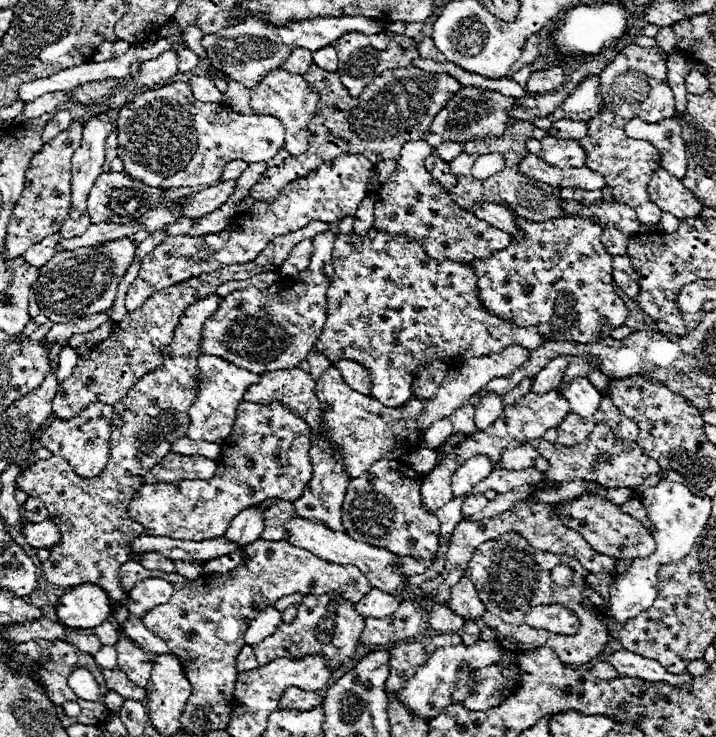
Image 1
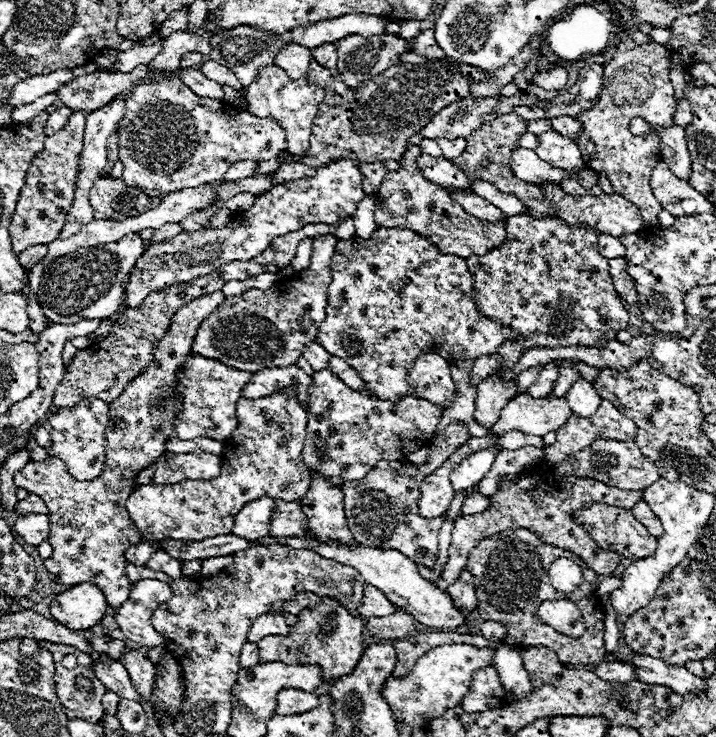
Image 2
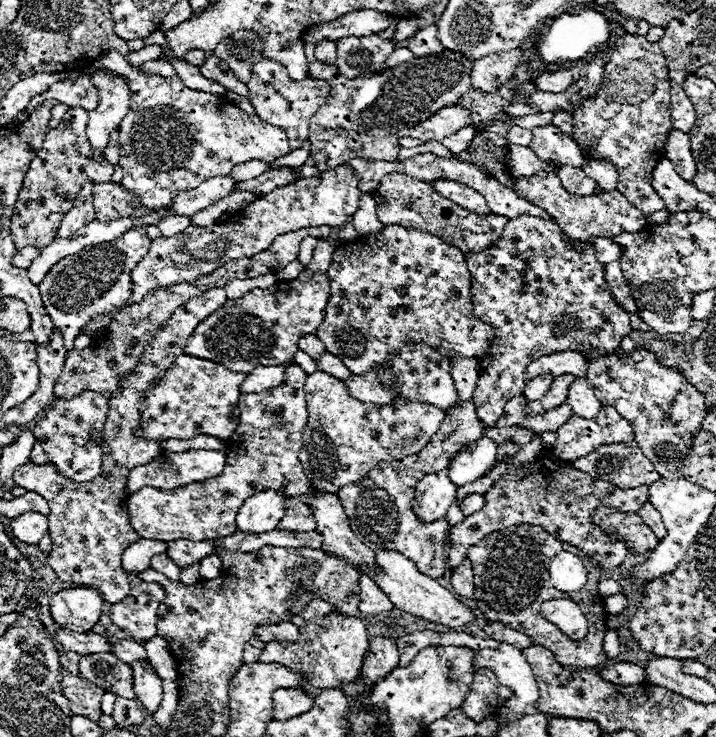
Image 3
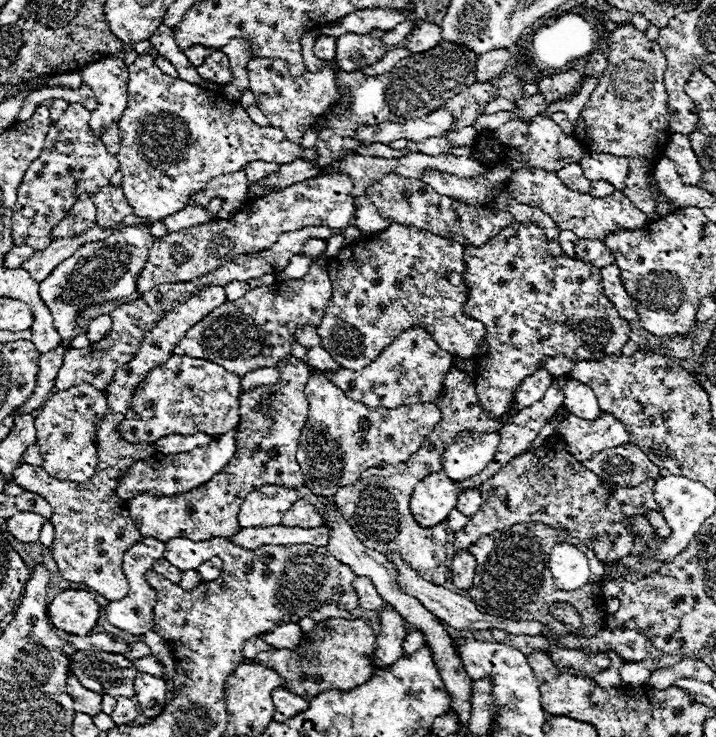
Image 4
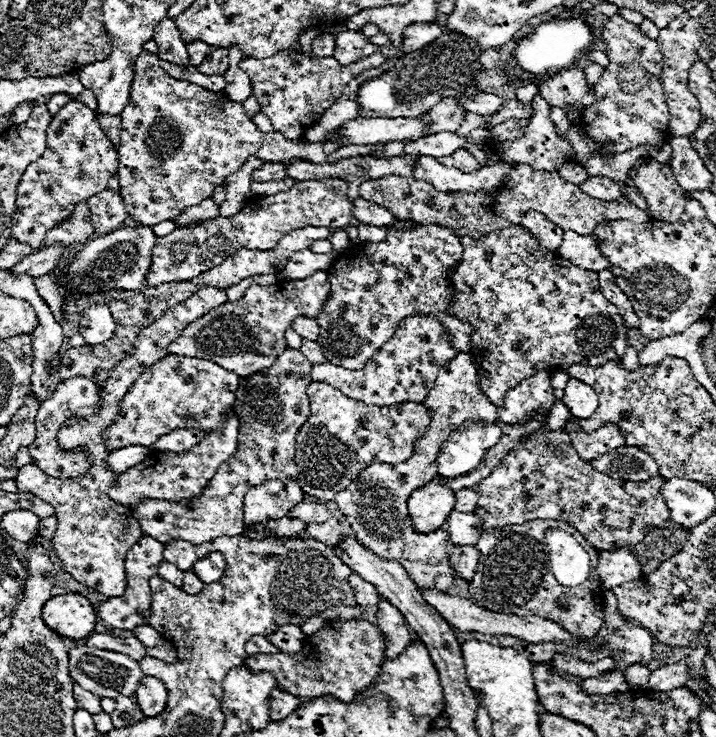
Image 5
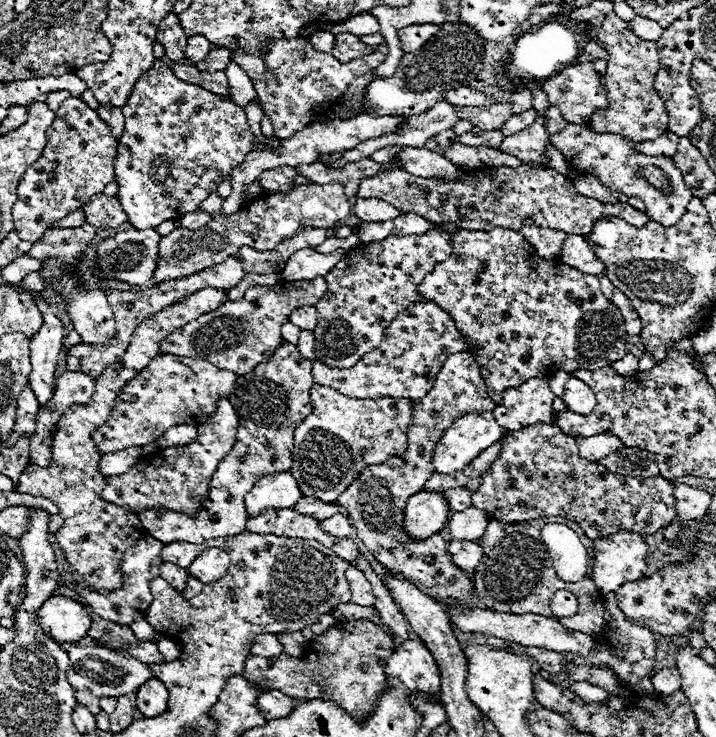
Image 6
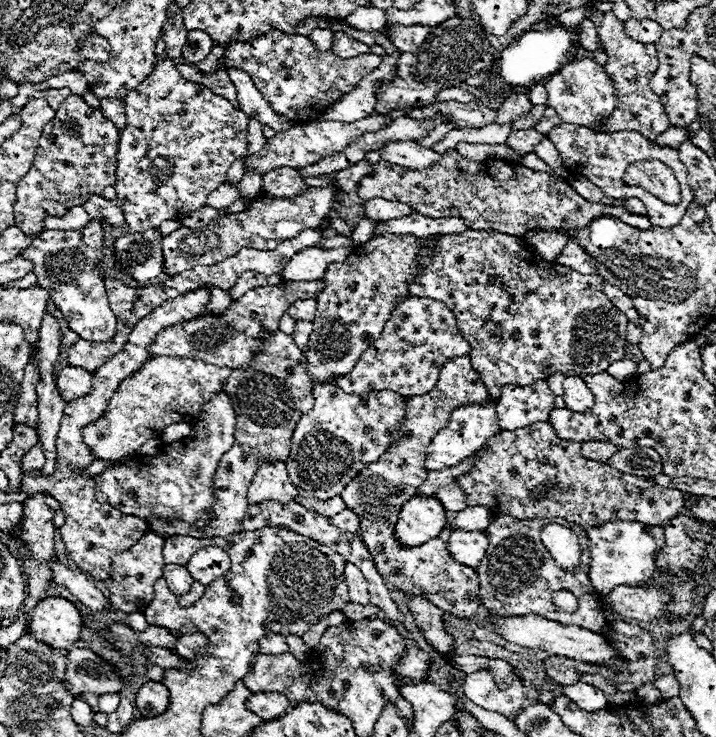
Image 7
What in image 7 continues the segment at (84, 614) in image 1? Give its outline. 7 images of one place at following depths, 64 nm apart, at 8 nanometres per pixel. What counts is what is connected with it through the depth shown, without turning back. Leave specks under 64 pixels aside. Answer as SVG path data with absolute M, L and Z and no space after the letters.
M44 598L30 612L30 632L52 648L70 648L82 630L82 616L66 598Z

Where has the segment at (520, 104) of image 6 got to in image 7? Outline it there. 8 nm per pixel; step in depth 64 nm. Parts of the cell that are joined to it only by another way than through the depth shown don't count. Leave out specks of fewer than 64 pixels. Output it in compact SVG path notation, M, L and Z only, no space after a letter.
M513 93L510 98L506 98L506 102L500 104L500 108L496 112L496 124L512 122L512 120L527 114L532 107L527 94Z

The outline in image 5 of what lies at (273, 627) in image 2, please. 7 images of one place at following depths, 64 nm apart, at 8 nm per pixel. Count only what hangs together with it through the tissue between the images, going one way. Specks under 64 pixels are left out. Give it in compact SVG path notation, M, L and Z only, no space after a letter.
M284 626L284 628L280 628L278 632L274 632L270 636L270 642L274 642L282 652L294 654L294 652L300 652L302 650L304 638L306 636L302 634L300 628L296 628L296 626Z

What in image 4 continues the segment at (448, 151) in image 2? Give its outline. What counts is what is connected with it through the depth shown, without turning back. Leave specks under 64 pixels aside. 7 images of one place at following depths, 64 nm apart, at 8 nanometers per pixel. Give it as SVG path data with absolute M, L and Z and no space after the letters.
M466 126L466 128L462 128L462 130L454 132L454 134L448 134L448 138L450 138L456 146L466 146L466 144L470 144L470 142L474 140L474 136L476 136L476 130L474 130L472 126Z

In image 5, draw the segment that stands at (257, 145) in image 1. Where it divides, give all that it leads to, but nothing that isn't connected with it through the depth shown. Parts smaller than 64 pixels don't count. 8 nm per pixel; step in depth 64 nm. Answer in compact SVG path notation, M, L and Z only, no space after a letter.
M148 52L136 60L129 102L122 110L122 136L118 146L120 196L132 220L136 220L140 226L156 226L164 220L174 220L186 208L200 204L204 198L210 198L214 188L222 184L228 174L236 172L248 156L258 156L268 162L286 162L290 158L302 156L310 162L322 164L348 158L350 152L348 146L344 146L332 154L324 154L322 144L296 144L286 140L280 132L264 134L250 122L242 104L228 100L226 94L216 94L192 82L172 78L166 70L162 70L156 54Z

